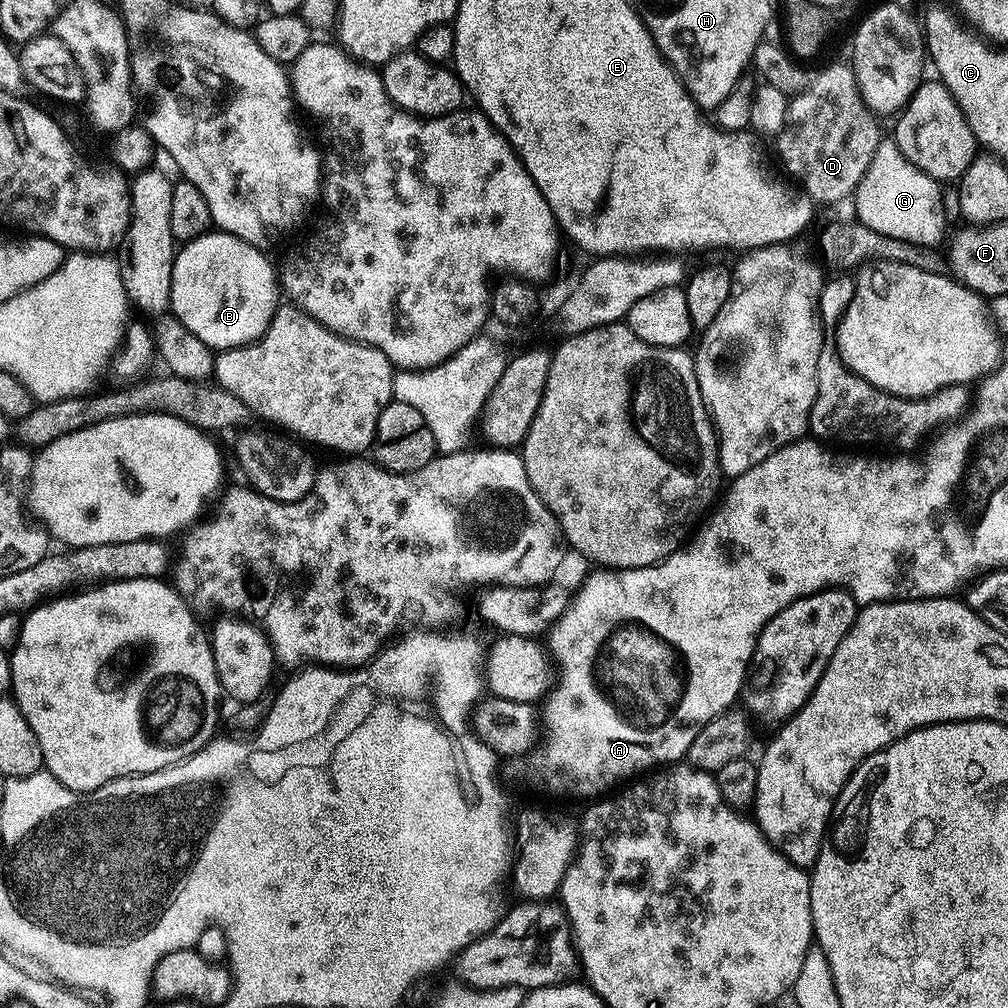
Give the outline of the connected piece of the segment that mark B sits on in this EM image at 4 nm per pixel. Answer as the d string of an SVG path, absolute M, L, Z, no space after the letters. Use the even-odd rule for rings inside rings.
M209 230L204 235L187 241L177 251L172 271L171 315L213 350L240 348L244 344L253 344L270 326L282 300L277 269L264 256L267 255L261 249L250 246L250 242L242 242L242 238L234 238L234 234L219 230Z

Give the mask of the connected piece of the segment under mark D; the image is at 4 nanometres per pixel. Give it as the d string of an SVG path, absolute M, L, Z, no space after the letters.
M834 64L809 81L804 92L789 101L787 122L776 138L778 152L785 168L802 185L813 201L838 202L854 192L866 172L870 160L882 139L875 115L865 106L857 89L856 76L847 64Z

